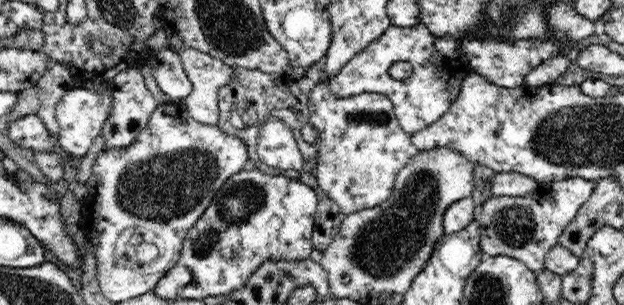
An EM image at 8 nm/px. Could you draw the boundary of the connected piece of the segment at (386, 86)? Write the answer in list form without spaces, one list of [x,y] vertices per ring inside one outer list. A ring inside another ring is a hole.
[[[418,22],[414,26],[390,25],[362,52],[350,59],[328,80],[336,97],[348,98],[364,92],[380,92],[389,97],[404,132],[414,135],[434,124],[452,106],[459,95],[462,80],[474,73],[472,62],[460,49],[461,38],[438,38]],[[398,61],[411,63],[412,74],[404,80],[394,80],[389,68]]]

